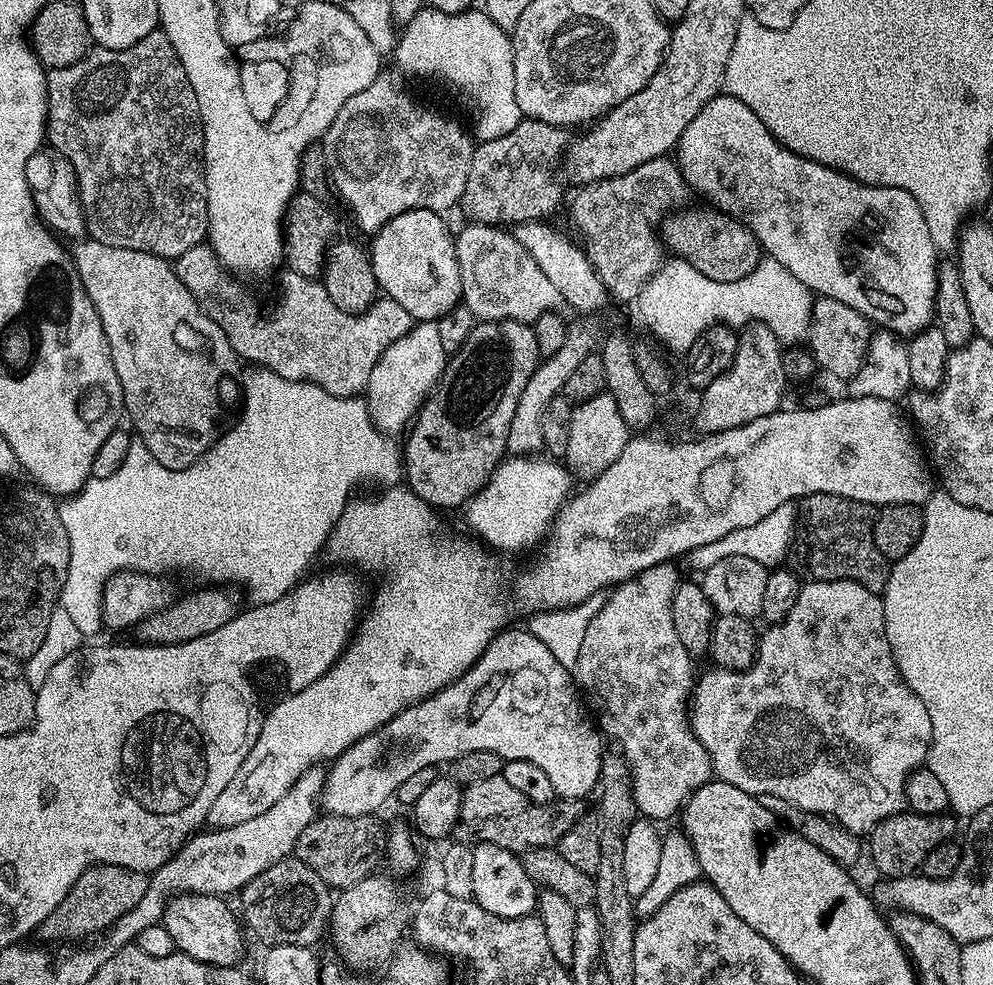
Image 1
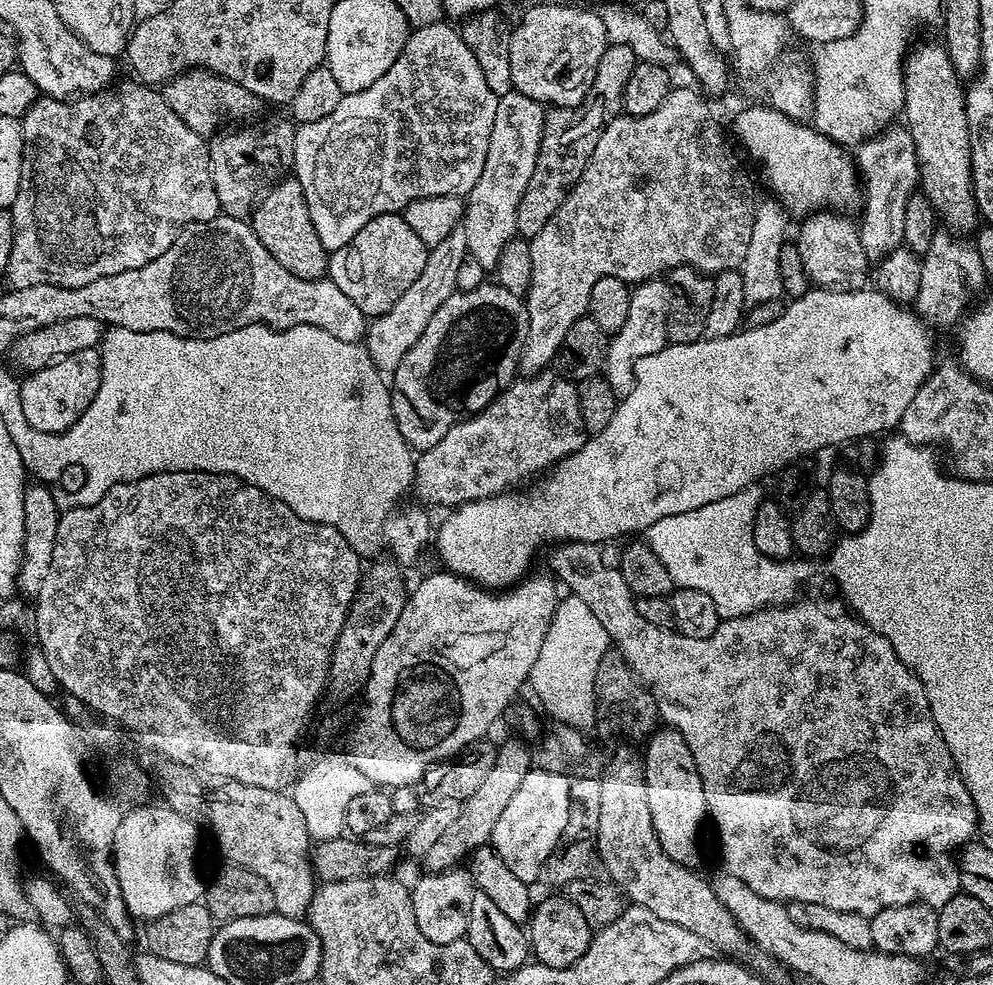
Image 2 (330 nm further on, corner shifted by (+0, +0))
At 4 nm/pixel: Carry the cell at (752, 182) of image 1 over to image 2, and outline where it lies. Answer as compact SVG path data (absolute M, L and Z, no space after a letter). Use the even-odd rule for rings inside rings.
M767 106L748 108L744 116L736 120L736 136L744 140L744 148L760 163L768 184L772 187L771 195L784 205L784 211L793 217L803 218L813 210L848 210L858 204L858 169L855 163L840 156L841 149L833 145L821 132L807 130L802 122L793 122L788 116L781 116Z

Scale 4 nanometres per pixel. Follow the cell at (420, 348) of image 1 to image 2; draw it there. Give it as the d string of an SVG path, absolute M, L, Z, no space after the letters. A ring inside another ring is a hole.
M463 227L455 228L438 244L429 249L426 266L414 280L413 285L394 304L386 314L375 317L368 325L364 345L376 368L383 373L394 372L405 357L406 352L418 342L422 332L429 325L434 311L452 294L457 291L459 267L468 253L466 236Z

